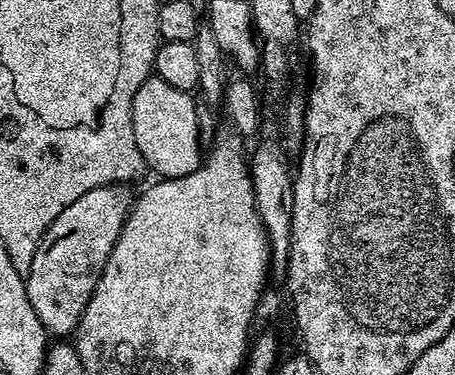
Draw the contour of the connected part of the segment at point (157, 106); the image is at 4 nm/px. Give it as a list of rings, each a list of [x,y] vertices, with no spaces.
[[[155,73],[143,81],[143,85],[139,85],[139,93],[135,93],[131,109],[131,125],[135,129],[135,145],[139,145],[139,153],[143,153],[146,168],[157,174],[154,176],[178,179],[187,177],[187,173],[195,173],[195,169],[201,167],[203,148],[195,117],[197,103],[193,98],[190,92],[167,85],[167,81]]]

